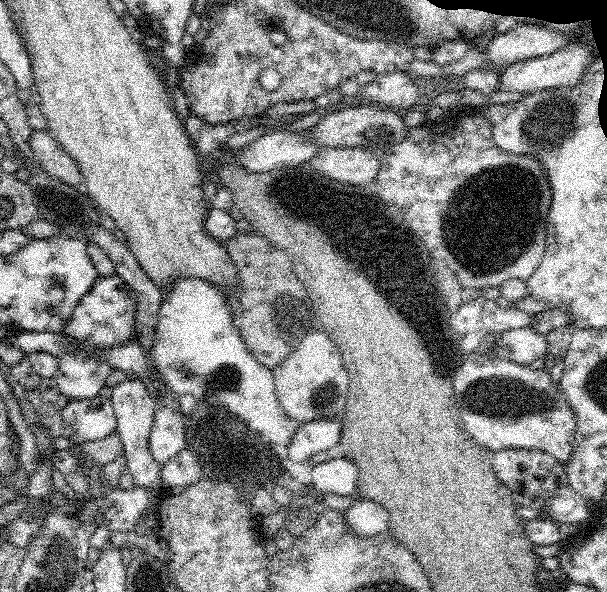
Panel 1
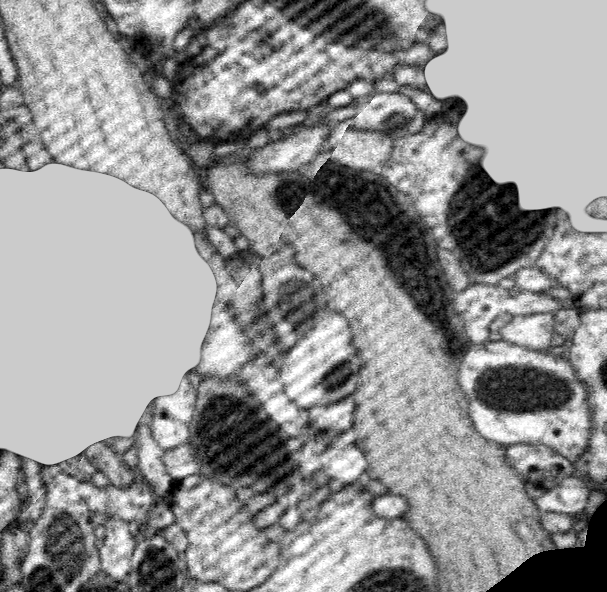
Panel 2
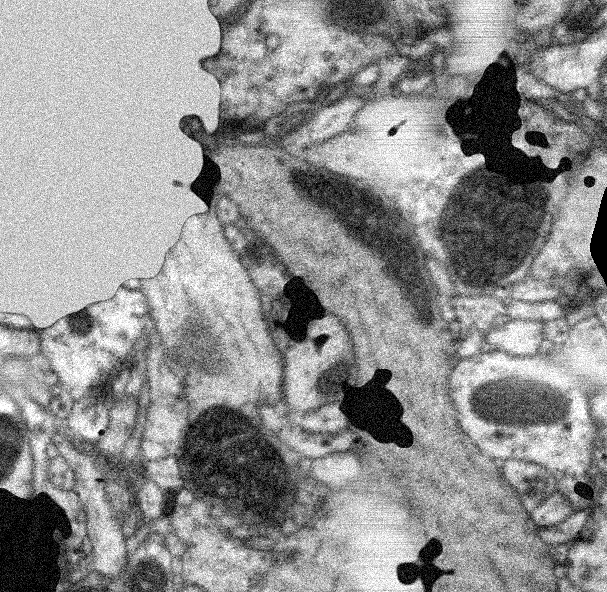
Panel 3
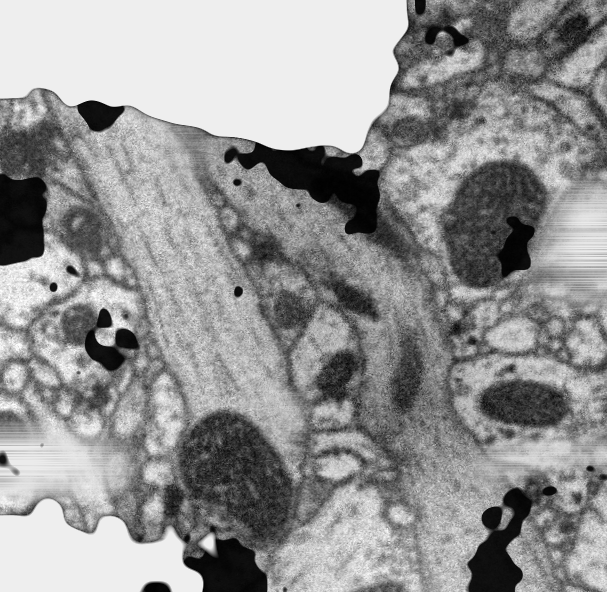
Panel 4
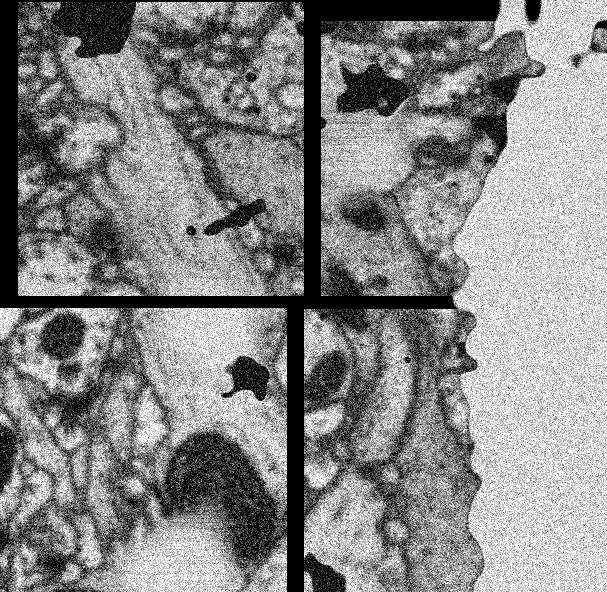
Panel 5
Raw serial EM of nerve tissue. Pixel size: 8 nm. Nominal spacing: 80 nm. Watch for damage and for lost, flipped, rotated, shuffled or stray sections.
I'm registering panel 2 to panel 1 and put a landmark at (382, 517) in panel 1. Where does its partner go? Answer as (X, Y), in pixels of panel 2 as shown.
(390, 506)

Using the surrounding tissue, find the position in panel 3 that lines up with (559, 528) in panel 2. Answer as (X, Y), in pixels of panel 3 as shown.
(551, 539)

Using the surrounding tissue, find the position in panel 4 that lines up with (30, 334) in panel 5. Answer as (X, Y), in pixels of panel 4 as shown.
(47, 323)

